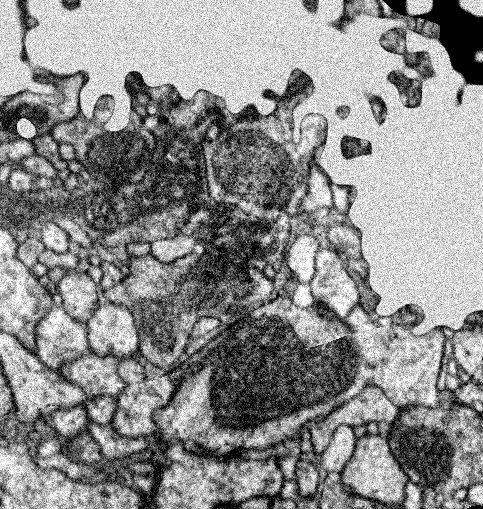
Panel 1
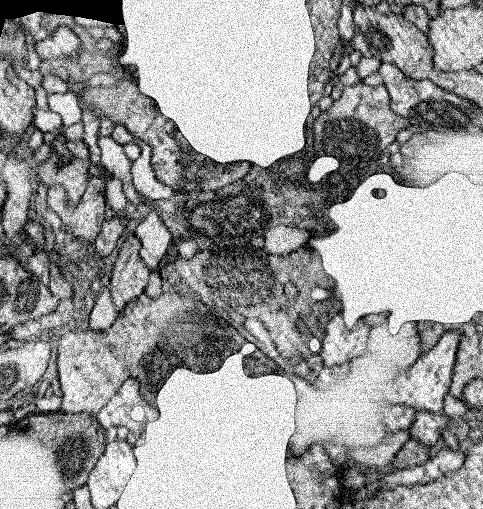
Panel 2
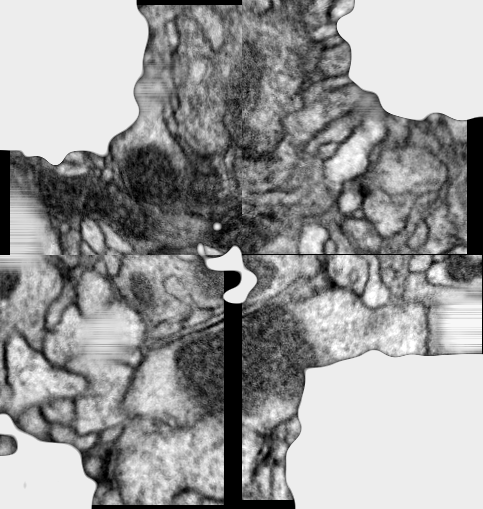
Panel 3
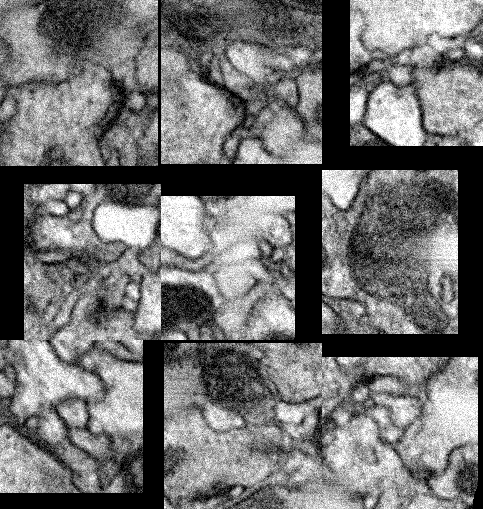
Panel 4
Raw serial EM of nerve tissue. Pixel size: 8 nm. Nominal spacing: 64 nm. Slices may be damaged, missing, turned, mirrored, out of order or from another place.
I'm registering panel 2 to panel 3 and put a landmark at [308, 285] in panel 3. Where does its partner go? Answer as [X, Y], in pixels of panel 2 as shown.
[167, 286]

